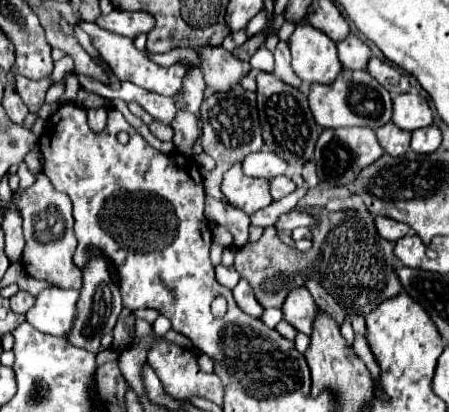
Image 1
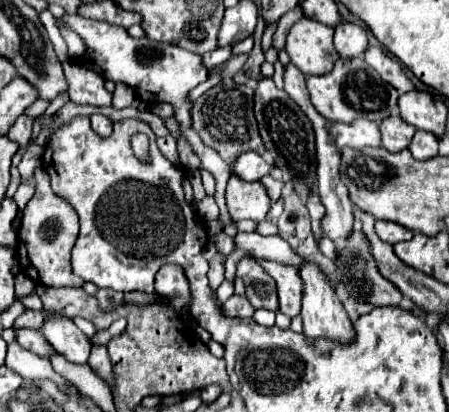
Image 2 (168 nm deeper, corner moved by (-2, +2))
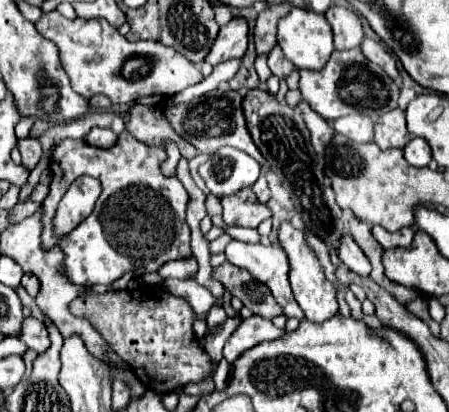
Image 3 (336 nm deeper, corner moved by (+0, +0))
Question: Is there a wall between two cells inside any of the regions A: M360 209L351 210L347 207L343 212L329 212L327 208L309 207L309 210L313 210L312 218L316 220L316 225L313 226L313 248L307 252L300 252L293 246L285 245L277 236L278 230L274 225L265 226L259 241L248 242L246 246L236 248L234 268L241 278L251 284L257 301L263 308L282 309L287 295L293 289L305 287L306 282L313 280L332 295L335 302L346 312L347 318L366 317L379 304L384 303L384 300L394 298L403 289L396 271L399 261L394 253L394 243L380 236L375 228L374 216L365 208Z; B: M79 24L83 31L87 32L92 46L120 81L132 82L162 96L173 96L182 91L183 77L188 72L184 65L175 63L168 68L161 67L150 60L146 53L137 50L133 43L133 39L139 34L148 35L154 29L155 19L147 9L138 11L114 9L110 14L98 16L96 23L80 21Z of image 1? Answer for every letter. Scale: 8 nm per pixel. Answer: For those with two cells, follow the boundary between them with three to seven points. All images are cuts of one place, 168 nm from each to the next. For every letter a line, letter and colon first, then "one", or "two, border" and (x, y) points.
A: one
B: two, border (96, 23), (109, 31), (126, 35), (132, 39)

